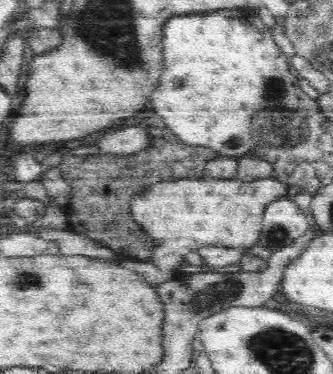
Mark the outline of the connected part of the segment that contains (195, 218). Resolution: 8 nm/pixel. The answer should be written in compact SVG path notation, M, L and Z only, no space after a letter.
M205 176L195 181L169 181L161 185L151 185L149 189L145 189L145 193L141 191L137 197L133 197L133 201L130 201L130 215L137 221L146 236L153 240L154 248L150 261L163 271L171 271L183 263L185 255L195 253L197 247L214 245L244 248L257 244L267 204L288 197L290 187L289 183L277 181L274 177L241 181L237 177L221 179Z

